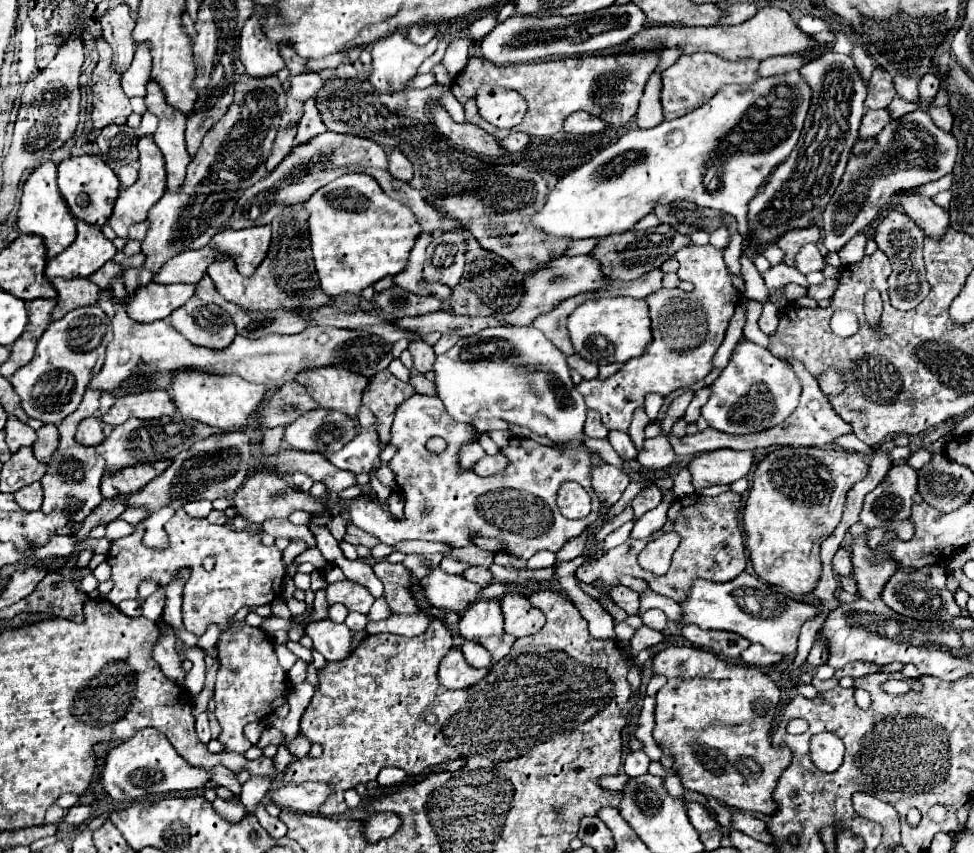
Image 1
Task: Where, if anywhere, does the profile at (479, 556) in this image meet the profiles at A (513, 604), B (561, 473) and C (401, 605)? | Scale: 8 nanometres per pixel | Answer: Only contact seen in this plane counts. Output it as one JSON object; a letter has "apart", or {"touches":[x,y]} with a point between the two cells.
{"A":"apart","B":{"touches":[462,546]},"C":"apart"}

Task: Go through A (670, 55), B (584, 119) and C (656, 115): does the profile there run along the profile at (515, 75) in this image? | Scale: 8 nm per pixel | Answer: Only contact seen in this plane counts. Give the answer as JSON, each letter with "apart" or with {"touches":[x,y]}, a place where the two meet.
{"A":{"touches":[658,62]},"B":{"touches":[586,112]},"C":{"touches":[641,96]}}

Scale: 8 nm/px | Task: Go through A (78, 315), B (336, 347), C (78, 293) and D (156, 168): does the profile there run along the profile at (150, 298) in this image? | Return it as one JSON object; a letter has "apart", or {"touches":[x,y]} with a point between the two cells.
{"A":"apart","B":{"touches":[138,321]},"C":"apart","D":"apart"}

